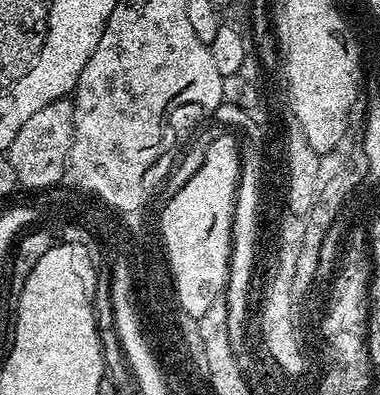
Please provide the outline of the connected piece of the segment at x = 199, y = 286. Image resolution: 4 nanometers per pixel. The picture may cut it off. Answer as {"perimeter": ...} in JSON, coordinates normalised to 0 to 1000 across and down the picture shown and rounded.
{"perimeter":[[[571,337],[561,359],[545,372],[545,392],[534,403],[534,423],[524,423],[524,433],[513,433],[513,443],[503,443],[503,453],[492,453],[484,473],[461,489],[458,499],[439,511],[445,522],[442,537],[434,539],[434,592],[437,608],[445,610],[447,648],[455,653],[458,689],[466,694],[466,714],[455,722],[455,732],[466,749],[468,767],[487,782],[497,782],[503,792],[532,792],[545,777],[555,777],[555,767],[566,767],[566,757],[589,744],[603,716],[603,658],[611,638],[611,565],[613,537],[621,529],[624,473],[634,451],[634,380],[629,357],[621,357],[603,337]]]}

